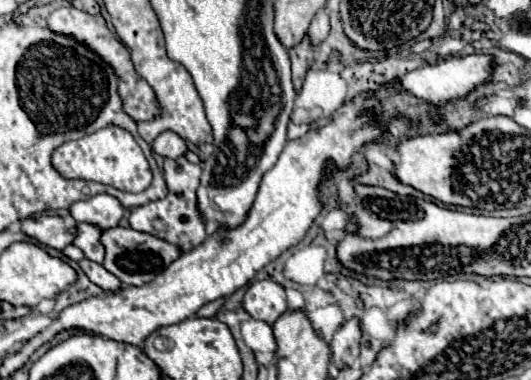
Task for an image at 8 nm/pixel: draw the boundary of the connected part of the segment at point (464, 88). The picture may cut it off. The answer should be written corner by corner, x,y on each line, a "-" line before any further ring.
470,55
464,59
448,59
448,61
440,61
436,65
416,69
416,71
404,75
400,79
400,85
416,97
424,97
434,103
444,103
450,99
464,97
468,91
472,91
476,85
480,85
482,81
488,81
488,79
490,79
490,57
488,55

